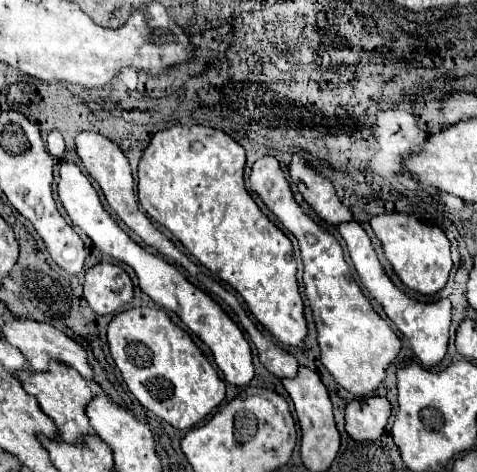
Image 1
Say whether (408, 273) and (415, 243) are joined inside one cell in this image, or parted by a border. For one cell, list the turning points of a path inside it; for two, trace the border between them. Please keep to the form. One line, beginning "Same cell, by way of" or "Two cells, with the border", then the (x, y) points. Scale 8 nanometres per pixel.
Same cell, by way of (415, 272)

